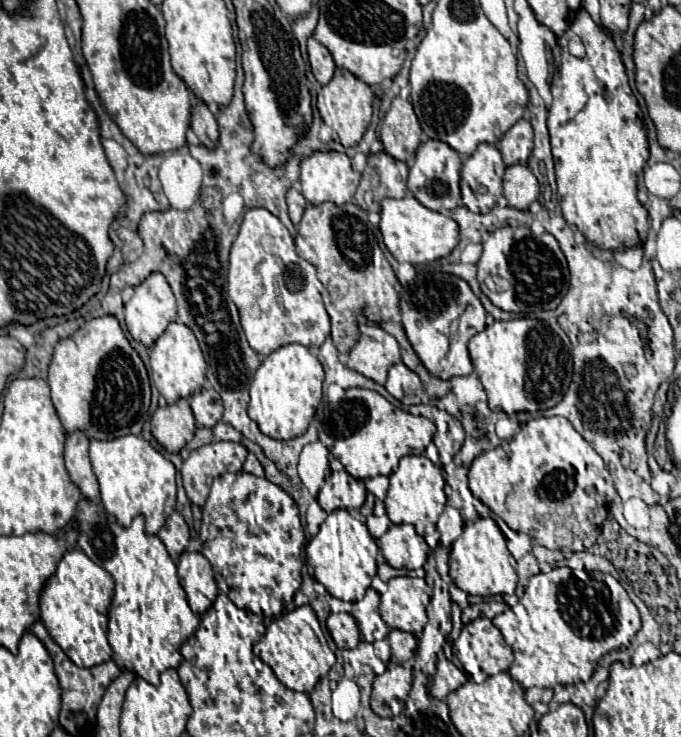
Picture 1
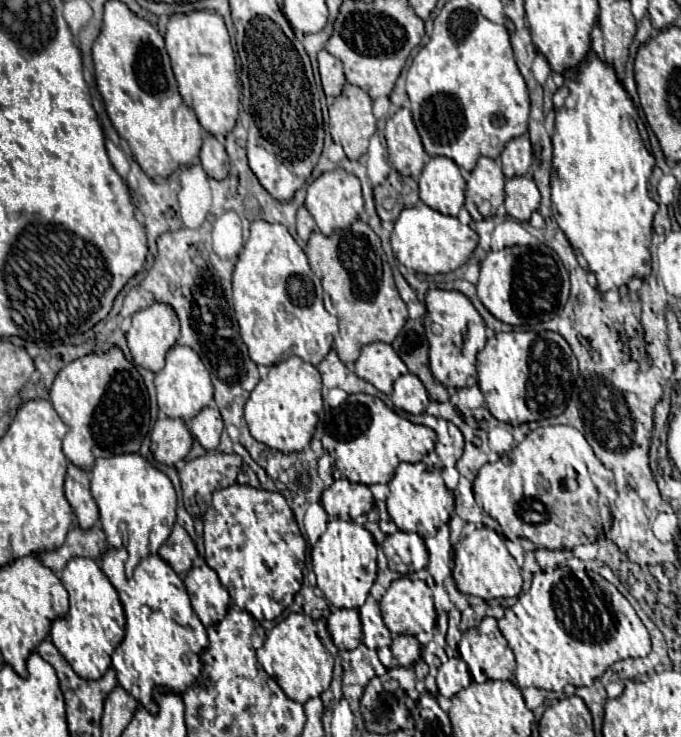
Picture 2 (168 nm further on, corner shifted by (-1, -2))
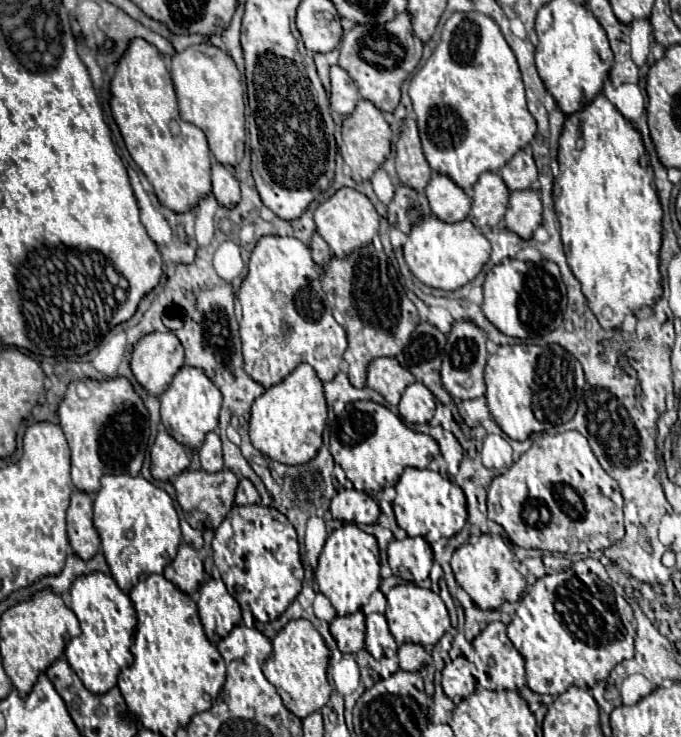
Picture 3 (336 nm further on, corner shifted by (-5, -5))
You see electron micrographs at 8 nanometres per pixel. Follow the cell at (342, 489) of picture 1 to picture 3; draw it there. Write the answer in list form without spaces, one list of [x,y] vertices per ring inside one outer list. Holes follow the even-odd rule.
[[[341,490],[331,500],[331,514],[335,520],[357,522],[357,524],[375,524],[381,510],[379,510],[379,504],[373,498],[369,498],[365,492]]]

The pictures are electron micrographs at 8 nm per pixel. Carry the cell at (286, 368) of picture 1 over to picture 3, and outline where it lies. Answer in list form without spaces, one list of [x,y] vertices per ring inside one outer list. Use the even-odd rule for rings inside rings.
[[[299,364],[283,382],[267,388],[251,408],[249,436],[257,450],[281,464],[305,464],[321,448],[321,436],[327,422],[327,404],[323,382],[307,364]]]

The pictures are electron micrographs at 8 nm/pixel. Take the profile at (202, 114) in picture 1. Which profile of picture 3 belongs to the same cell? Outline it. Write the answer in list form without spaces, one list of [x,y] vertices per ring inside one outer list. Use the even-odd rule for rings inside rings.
[[[215,162],[211,166],[211,174],[213,174],[213,178],[211,178],[213,180],[213,194],[215,194],[217,202],[227,208],[235,206],[239,202],[239,182],[233,176],[233,172],[227,166]]]

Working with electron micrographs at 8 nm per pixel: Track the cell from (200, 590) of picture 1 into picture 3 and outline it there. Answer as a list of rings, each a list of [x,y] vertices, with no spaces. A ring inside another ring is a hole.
[[[209,578],[197,590],[197,608],[207,638],[217,644],[241,622],[241,608],[221,580]]]

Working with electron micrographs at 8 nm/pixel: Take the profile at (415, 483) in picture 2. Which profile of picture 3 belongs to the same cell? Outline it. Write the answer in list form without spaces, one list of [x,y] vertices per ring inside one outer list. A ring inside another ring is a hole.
[[[405,468],[395,488],[397,488],[397,496],[393,500],[393,512],[395,512],[397,524],[409,536],[421,536],[427,542],[437,542],[439,538],[455,536],[463,528],[467,520],[465,494],[459,486],[443,478],[439,472],[433,472],[429,468],[423,468],[423,470]]]

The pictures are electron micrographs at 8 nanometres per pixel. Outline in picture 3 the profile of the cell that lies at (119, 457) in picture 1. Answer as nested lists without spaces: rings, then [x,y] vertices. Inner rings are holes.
[[[105,474],[95,494],[93,522],[101,536],[101,550],[111,566],[111,576],[123,592],[129,592],[141,576],[161,574],[181,544],[179,516],[171,496],[141,474]]]

